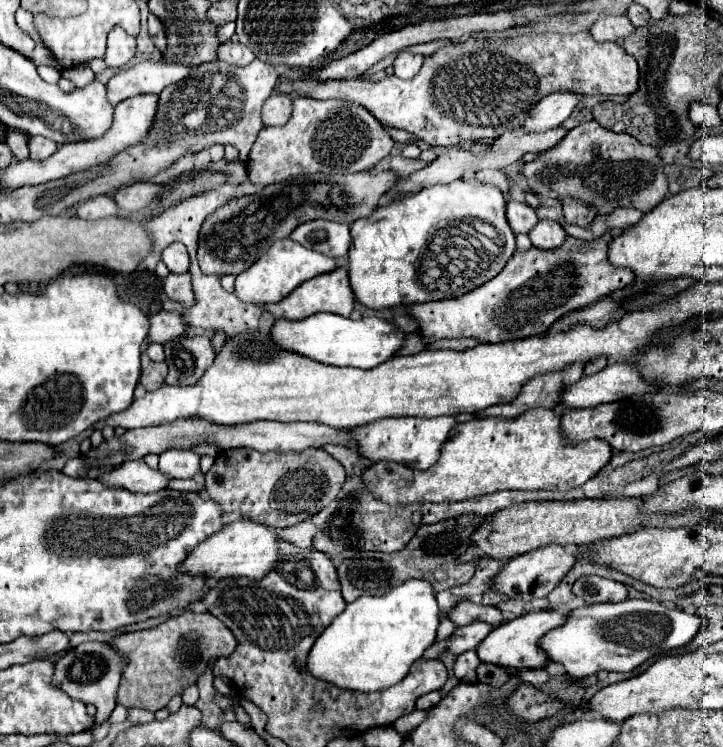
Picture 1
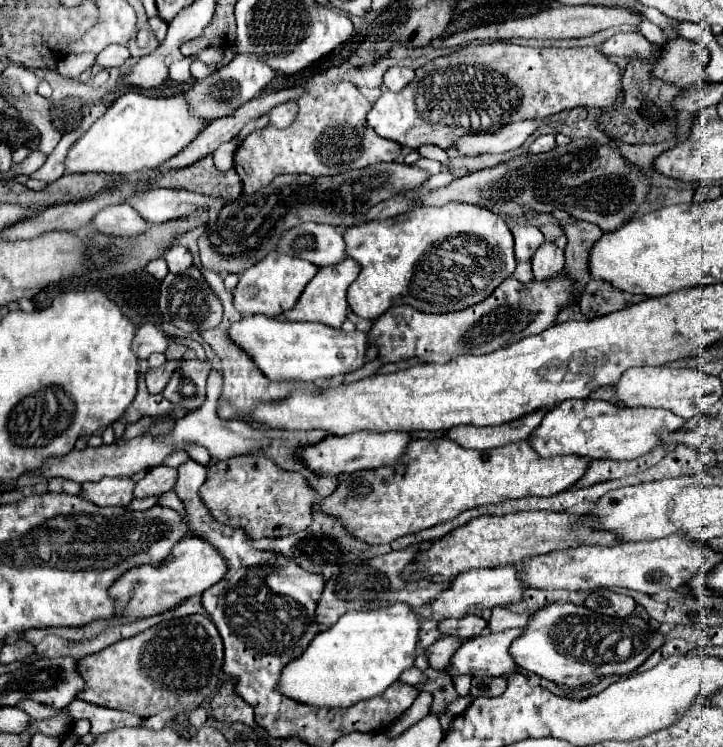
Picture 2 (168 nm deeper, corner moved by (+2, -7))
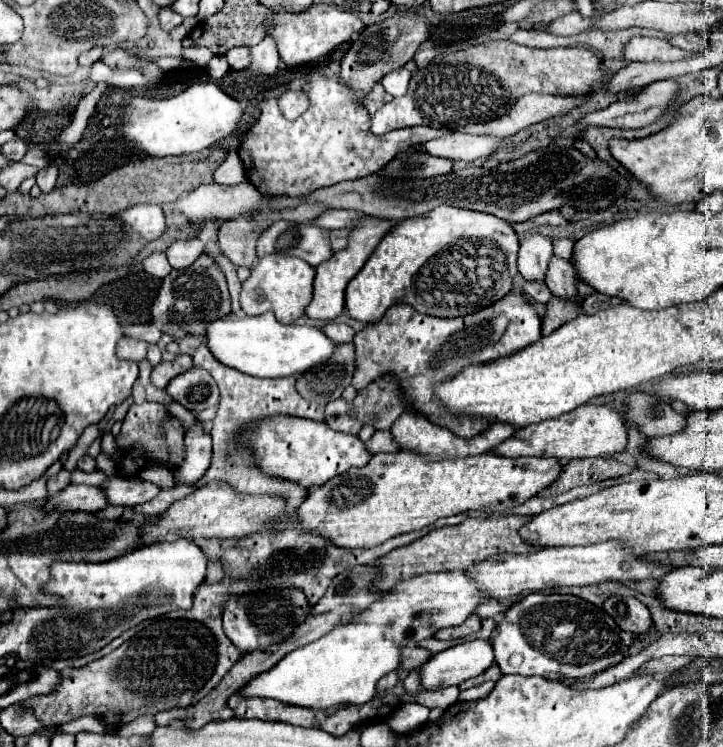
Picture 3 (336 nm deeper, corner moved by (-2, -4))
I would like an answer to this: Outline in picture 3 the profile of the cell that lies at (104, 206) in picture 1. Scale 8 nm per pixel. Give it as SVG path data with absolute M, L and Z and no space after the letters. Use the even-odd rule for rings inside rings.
M138 204L120 214L120 218L132 226L136 232L142 234L142 238L156 240L166 232L166 222L164 222L164 212L156 204Z

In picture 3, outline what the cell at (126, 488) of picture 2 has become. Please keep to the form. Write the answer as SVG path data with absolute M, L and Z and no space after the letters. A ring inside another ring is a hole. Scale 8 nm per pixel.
M70 484L56 496L46 500L46 510L56 510L58 512L98 512L106 508L106 500L102 496L102 488L98 486L76 486Z

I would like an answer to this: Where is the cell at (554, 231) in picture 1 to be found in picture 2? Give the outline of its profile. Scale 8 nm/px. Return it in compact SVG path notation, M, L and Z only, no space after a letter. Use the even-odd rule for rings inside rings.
M544 241L532 257L532 271L536 279L548 279L564 269L564 249L556 247L552 241Z

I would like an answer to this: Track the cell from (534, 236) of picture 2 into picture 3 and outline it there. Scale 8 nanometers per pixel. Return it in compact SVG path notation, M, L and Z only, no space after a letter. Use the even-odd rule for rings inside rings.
M524 236L518 254L518 272L528 282L544 282L548 262L552 258L552 242L546 236Z

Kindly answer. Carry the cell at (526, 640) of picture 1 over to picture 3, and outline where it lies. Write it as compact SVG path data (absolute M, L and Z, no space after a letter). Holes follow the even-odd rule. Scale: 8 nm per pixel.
M468 640L464 644L452 646L438 652L422 664L420 686L426 690L442 690L448 686L458 686L468 678L478 676L494 664L492 644L486 640Z

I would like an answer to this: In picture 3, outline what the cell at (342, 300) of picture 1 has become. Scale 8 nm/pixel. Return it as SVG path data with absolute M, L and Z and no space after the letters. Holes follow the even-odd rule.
M362 216L360 220L354 222L348 238L348 246L336 254L332 254L330 260L322 262L316 266L316 278L314 278L314 298L310 306L306 308L306 316L316 318L316 320L334 320L342 310L344 310L344 290L348 282L360 272L360 268L366 264L368 256L374 252L376 244L390 232L390 228L396 222L390 220L378 220L370 216Z

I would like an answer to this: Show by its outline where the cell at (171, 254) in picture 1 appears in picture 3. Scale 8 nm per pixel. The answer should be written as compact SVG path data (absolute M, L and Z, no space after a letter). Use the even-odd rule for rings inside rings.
M190 238L190 240L174 242L166 250L166 256L168 256L168 262L172 268L182 270L182 268L190 266L202 252L204 252L204 242L200 238Z

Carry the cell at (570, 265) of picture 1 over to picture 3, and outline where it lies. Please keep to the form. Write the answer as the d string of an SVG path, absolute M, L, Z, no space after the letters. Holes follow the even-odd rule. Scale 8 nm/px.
M514 290L510 296L498 300L498 304L464 318L434 318L418 314L406 304L394 304L378 324L370 324L354 336L356 370L352 386L362 390L382 376L396 374L408 402L420 414L424 414L432 424L448 428L460 438L472 438L490 428L490 422L474 416L452 416L452 412L446 412L446 408L438 404L434 384L450 380L450 376L456 376L472 364L488 364L524 350L540 338L542 318L536 314L534 306L530 306L524 296L516 294Z

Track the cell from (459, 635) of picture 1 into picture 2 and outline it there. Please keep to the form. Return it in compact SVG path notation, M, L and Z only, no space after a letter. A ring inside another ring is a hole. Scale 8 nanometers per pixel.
M446 635L446 637L438 639L438 643L432 643L426 649L426 657L428 657L430 667L446 669L450 665L450 661L452 661L452 655L460 649L460 645L462 645L462 639L452 637L452 635Z

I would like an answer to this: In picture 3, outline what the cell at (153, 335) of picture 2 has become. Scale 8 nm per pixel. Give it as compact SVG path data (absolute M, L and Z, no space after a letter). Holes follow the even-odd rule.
M120 338L116 344L116 354L120 360L130 360L130 362L140 362L146 358L146 342L132 340L132 338Z

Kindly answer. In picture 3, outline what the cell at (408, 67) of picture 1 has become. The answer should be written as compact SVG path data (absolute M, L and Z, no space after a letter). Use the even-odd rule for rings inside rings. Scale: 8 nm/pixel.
M400 68L400 70L386 74L380 82L390 96L402 96L408 90L408 80L410 80L410 72L406 68Z

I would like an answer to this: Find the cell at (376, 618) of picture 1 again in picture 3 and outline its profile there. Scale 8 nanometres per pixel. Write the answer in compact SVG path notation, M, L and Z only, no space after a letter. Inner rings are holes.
M340 624L334 630L330 630L326 636L286 654L274 668L254 676L246 686L238 690L238 696L274 698L282 704L318 708L318 710L328 710L332 706L342 706L342 704L366 704L368 700L374 698L376 682L384 674L396 670L398 664L400 664L400 648L384 638L384 628L378 628L374 624Z

